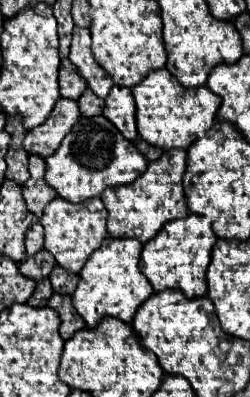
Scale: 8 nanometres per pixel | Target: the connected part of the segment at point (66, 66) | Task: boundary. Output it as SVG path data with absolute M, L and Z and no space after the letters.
M64 59L60 65L58 85L60 85L60 97L72 99L72 101L78 101L86 89L84 79L80 79L80 75L76 75L76 67L72 67L70 59Z

